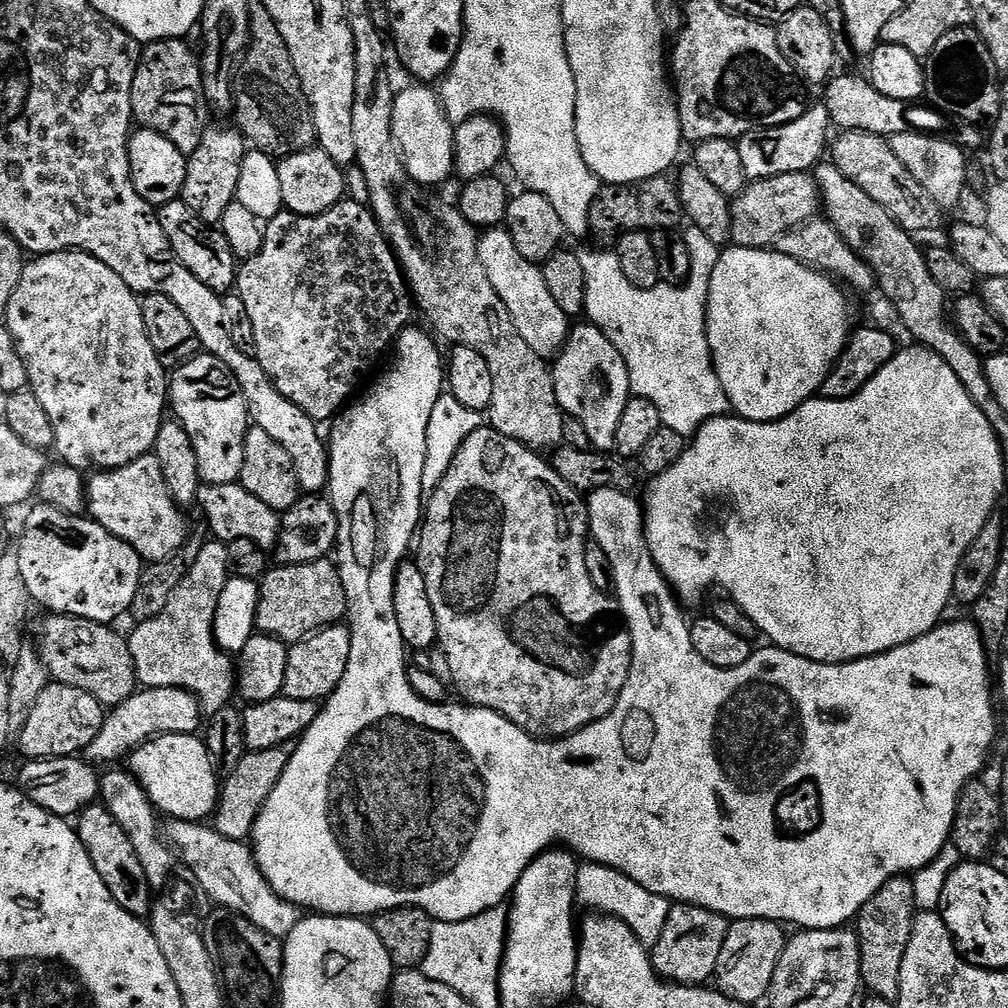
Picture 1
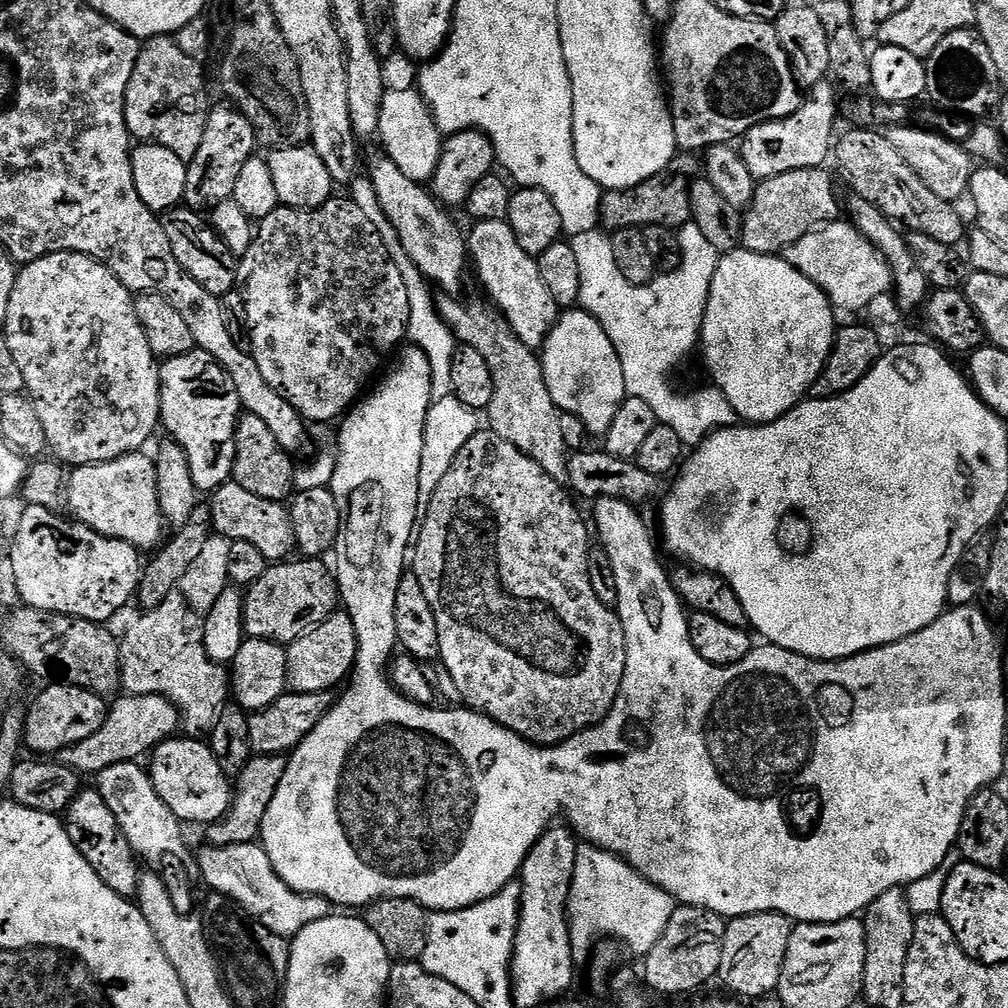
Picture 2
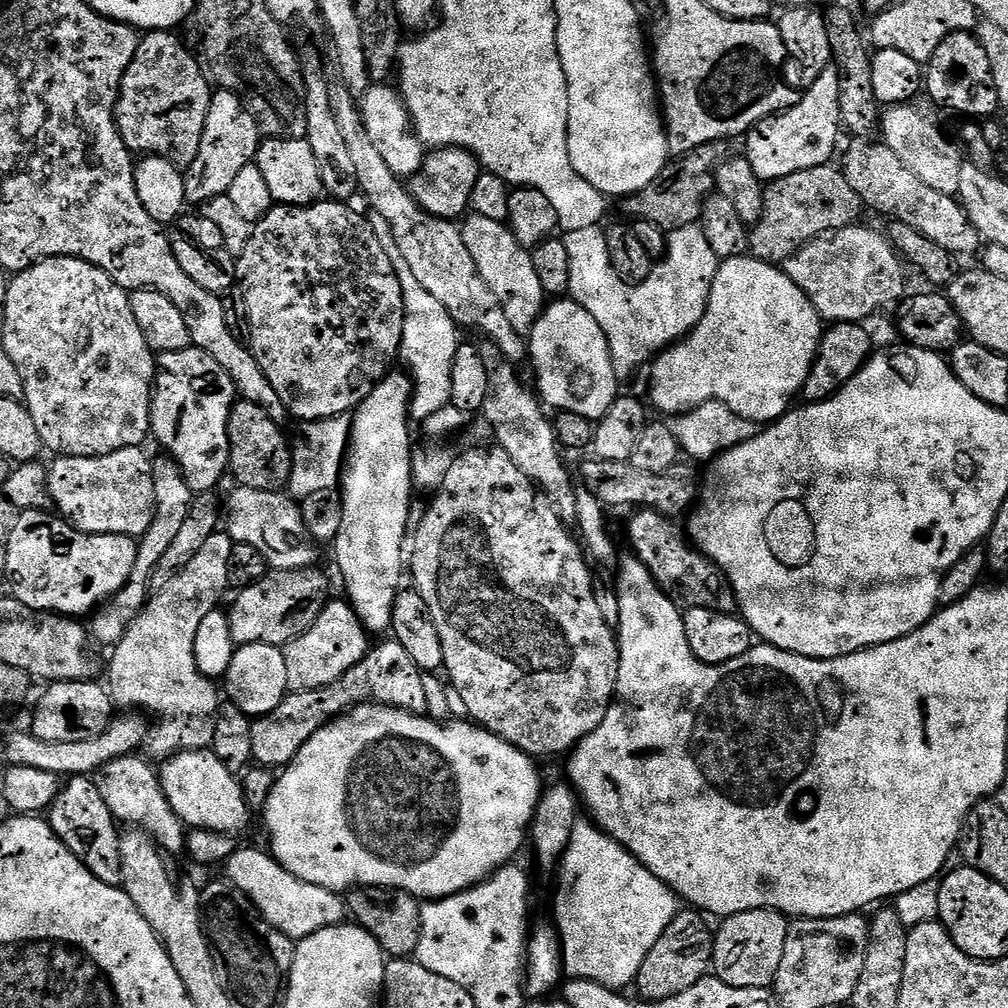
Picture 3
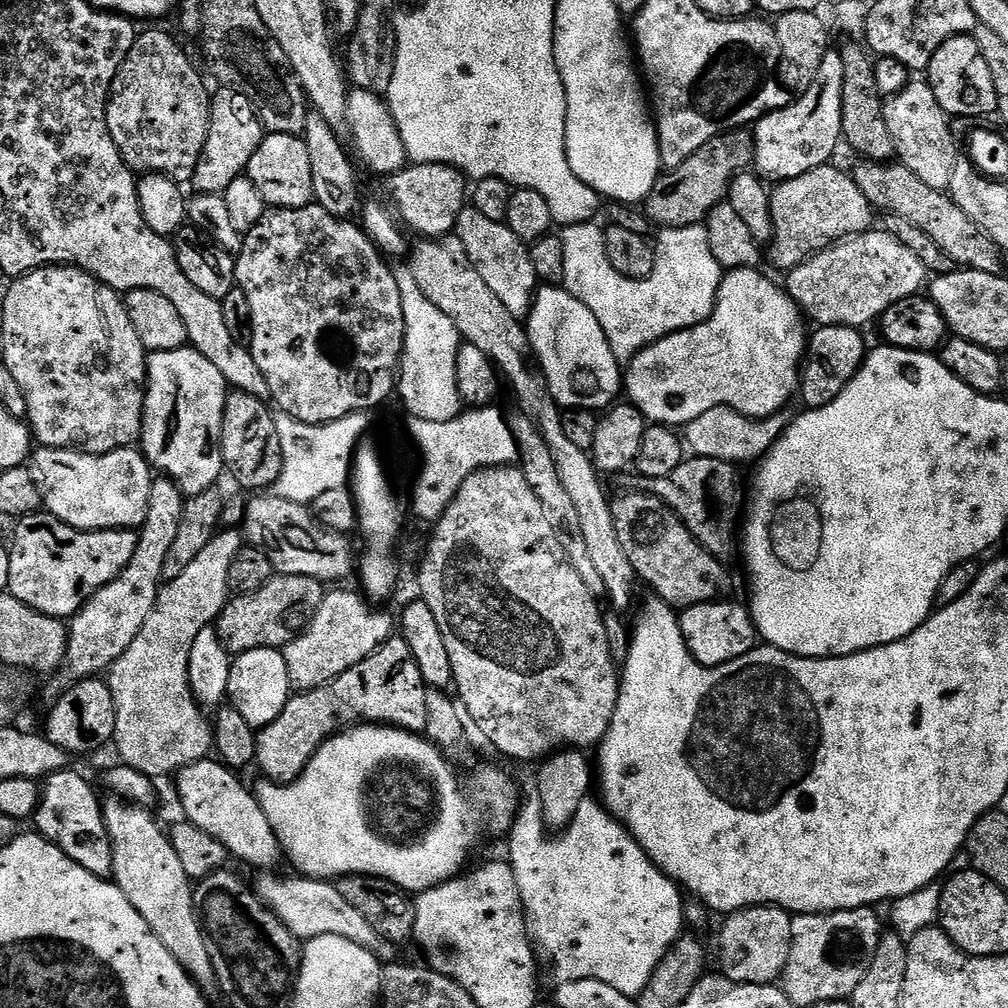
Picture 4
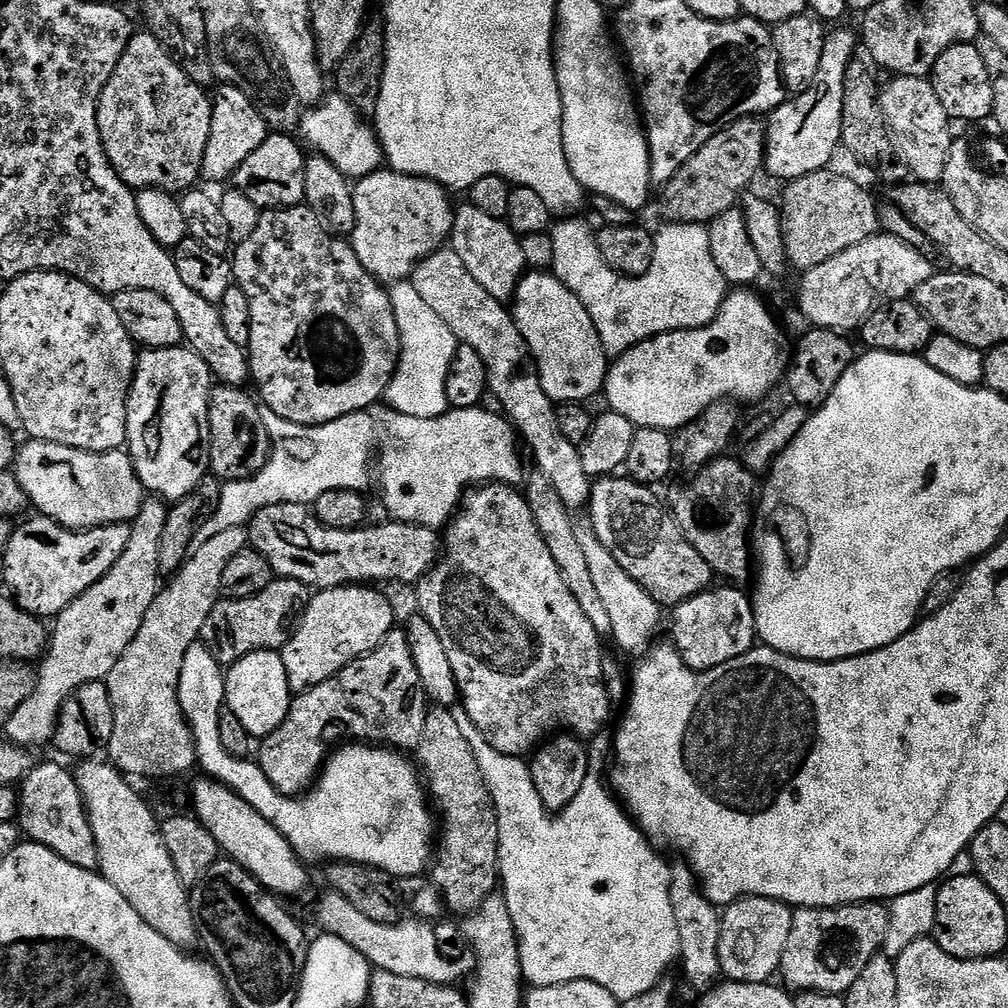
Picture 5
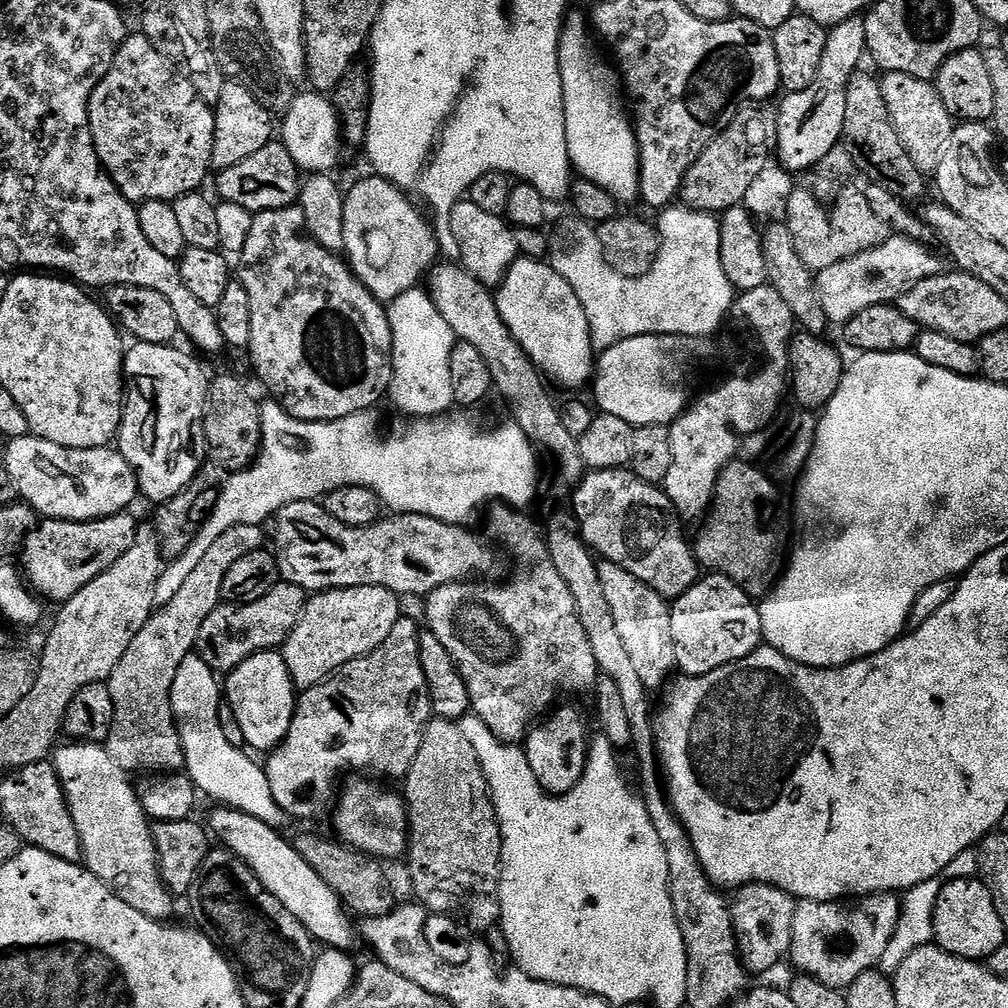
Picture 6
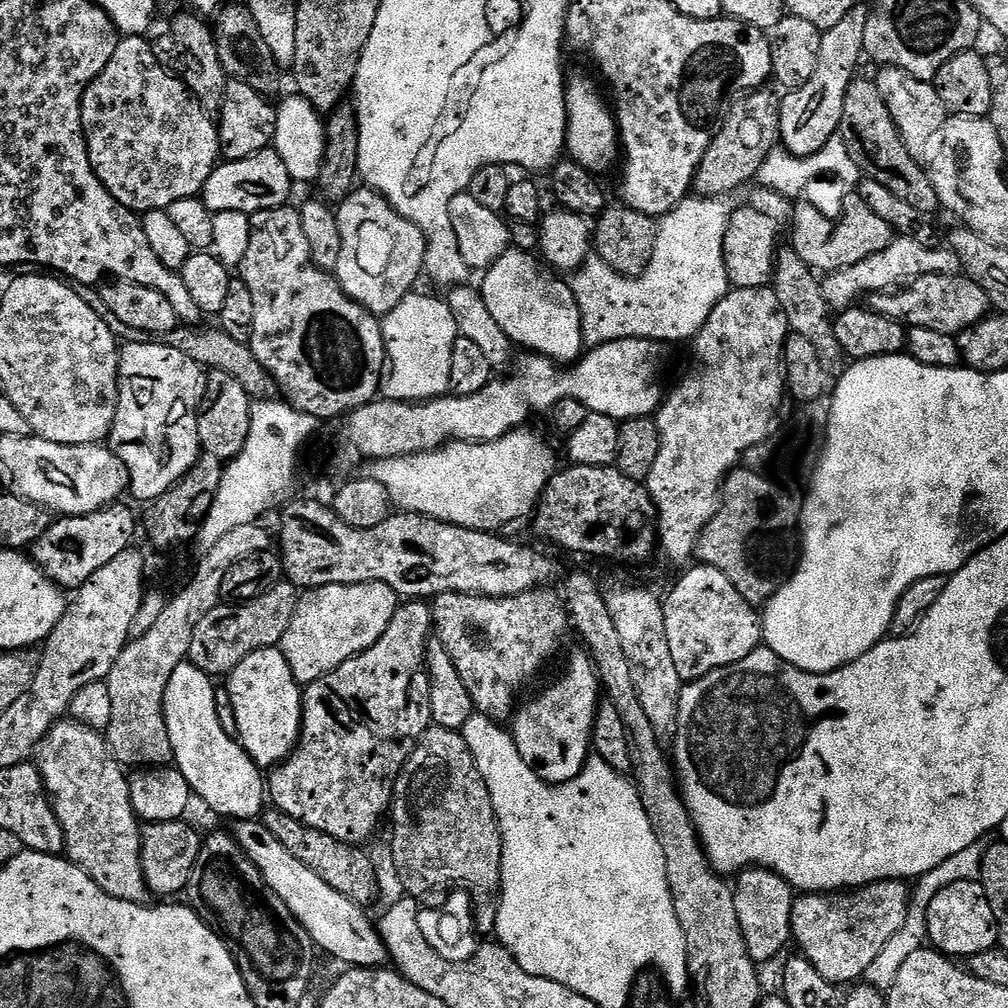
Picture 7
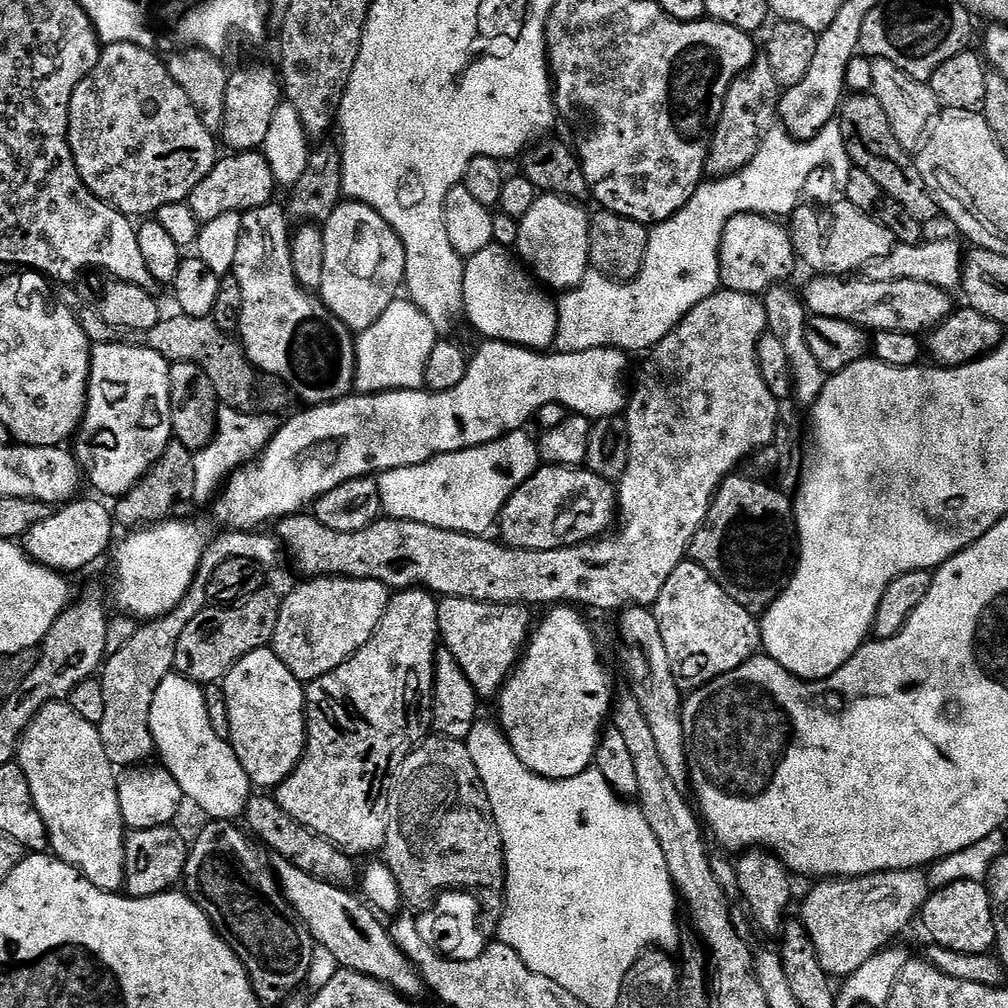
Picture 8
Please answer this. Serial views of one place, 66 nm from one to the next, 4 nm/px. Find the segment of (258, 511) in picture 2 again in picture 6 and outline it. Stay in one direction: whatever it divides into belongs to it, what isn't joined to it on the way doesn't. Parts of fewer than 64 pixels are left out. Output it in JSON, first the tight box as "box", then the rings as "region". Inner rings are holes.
{"box":[270,500,500,598],"region":[[[314,500],[290,502],[290,506],[282,506],[282,510],[278,510],[270,520],[270,529],[272,528],[270,555],[276,559],[281,581],[298,586],[308,594],[329,592],[335,588],[382,586],[401,598],[407,596],[424,598],[438,586],[488,578],[491,577],[488,576],[491,572],[496,572],[500,568],[500,560],[496,557],[497,549],[491,543],[483,539],[480,541],[472,533],[467,532],[469,530],[467,527],[438,522],[422,514],[392,514],[387,518],[381,518],[365,528],[351,528],[330,518],[323,503]]]}

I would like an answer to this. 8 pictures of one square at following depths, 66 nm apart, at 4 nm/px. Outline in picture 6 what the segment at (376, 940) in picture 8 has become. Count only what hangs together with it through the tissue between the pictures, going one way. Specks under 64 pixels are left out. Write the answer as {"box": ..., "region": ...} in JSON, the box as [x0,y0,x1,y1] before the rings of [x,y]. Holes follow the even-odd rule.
{"box":[211,806,358,953],"region":[[[216,806],[213,809],[211,835],[215,839],[217,836],[220,839],[217,841],[223,847],[233,852],[242,862],[246,862],[250,870],[254,870],[258,882],[262,882],[265,890],[274,894],[274,898],[278,898],[278,902],[282,902],[282,906],[286,906],[286,910],[290,910],[290,914],[294,914],[294,918],[298,918],[298,922],[306,926],[313,941],[321,945],[324,943],[328,948],[338,948],[341,952],[351,953],[352,947],[358,944],[358,932],[354,924],[352,928],[353,917],[336,897],[334,890],[330,890],[330,886],[326,886],[326,882],[322,882],[322,878],[318,878],[318,874],[310,870],[310,862],[306,862],[302,854],[298,854],[295,843],[288,841],[287,844],[276,833],[279,831],[273,825],[250,814],[227,806]]]}

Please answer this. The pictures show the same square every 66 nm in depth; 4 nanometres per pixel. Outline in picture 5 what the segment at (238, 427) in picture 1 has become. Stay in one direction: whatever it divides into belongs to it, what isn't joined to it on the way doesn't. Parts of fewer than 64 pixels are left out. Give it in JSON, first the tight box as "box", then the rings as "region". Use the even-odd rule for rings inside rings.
{"box":[126,346,214,502],"region":[[[181,346],[179,348],[153,348],[139,353],[136,361],[136,376],[132,380],[132,393],[128,397],[128,442],[126,451],[128,455],[132,457],[132,464],[136,468],[138,478],[153,497],[165,502],[181,500],[193,492],[199,484],[204,483],[206,477],[209,475],[212,466],[212,459],[210,458],[212,435],[210,434],[208,411],[210,410],[210,404],[212,402],[213,387],[214,377],[208,368],[208,363],[206,363],[197,352],[192,351],[192,349],[187,346]]]}

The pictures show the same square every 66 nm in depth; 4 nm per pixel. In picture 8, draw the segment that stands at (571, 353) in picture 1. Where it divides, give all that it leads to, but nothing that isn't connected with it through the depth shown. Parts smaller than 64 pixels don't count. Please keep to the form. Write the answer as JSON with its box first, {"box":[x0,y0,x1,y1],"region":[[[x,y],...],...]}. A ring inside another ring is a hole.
{"box":[463,243,560,350],"region":[[[493,243],[467,257],[463,311],[468,311],[473,326],[488,340],[503,340],[505,344],[519,344],[521,348],[533,350],[551,349],[560,331],[557,301],[547,296],[549,293],[529,275],[515,255],[508,254],[507,247]]]}

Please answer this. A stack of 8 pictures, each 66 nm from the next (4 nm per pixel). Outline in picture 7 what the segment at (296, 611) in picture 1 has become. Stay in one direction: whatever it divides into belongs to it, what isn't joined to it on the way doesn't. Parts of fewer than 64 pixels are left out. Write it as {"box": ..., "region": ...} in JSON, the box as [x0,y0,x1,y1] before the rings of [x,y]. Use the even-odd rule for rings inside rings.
{"box":[187,582,297,677],"region":[[[281,582],[253,600],[246,600],[237,605],[221,603],[197,621],[193,628],[187,659],[207,676],[227,677],[229,672],[236,669],[238,662],[242,662],[242,658],[263,648],[279,645],[282,634],[286,634],[286,626],[290,626],[290,618],[294,618],[297,599],[296,585]]]}

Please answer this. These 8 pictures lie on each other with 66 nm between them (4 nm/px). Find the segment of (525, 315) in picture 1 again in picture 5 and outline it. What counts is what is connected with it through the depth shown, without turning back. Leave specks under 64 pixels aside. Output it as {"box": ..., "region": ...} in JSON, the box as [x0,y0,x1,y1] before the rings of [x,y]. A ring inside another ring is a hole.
{"box":[450,202,526,302],"region":[[[464,202],[461,208],[459,205],[455,214],[450,237],[452,251],[466,262],[466,270],[474,274],[486,294],[501,302],[511,301],[516,295],[516,285],[526,274],[521,237],[516,235],[507,219],[490,218],[490,214],[478,210],[471,202]]]}

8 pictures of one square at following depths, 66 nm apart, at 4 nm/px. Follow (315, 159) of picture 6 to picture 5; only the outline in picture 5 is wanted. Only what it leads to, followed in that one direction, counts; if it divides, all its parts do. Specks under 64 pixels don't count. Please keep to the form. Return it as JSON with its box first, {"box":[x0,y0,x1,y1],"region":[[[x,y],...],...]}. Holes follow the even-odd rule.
{"box":[298,94,385,181],"region":[[[330,94],[313,108],[316,108],[313,112],[305,111],[301,115],[298,125],[299,139],[309,149],[312,147],[319,155],[334,162],[334,166],[338,166],[338,170],[342,170],[342,174],[353,181],[358,181],[371,172],[381,171],[385,158],[384,149],[380,147],[380,137],[376,135],[371,123],[363,124],[360,121],[355,103],[345,100],[339,94]]]}

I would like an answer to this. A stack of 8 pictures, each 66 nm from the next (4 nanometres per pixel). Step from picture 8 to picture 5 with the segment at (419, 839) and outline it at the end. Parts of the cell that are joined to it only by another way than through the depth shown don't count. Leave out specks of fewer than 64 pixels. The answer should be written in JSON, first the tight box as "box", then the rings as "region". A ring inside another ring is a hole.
{"box":[418,707,500,914],"region":[[[429,707],[426,726],[422,726],[418,764],[427,791],[438,812],[440,807],[439,815],[442,817],[438,828],[438,847],[430,864],[431,887],[439,891],[447,911],[449,908],[452,912],[471,914],[497,891],[500,859],[496,808],[492,805],[488,787],[484,785],[478,758],[462,734],[463,728],[455,711]]]}

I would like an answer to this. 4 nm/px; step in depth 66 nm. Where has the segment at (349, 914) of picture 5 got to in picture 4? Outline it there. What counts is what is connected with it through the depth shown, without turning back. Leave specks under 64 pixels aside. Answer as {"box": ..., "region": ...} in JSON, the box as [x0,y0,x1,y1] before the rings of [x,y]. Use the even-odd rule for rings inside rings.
{"box":[254,874,397,962],"region":[[[260,874],[254,880],[254,891],[268,909],[281,920],[301,942],[307,942],[314,938],[323,936],[337,936],[338,938],[350,938],[350,942],[358,942],[366,950],[370,950],[376,955],[376,959],[381,962],[392,962],[397,959],[397,945],[391,944],[342,894],[337,890],[335,883],[327,880],[313,880],[299,874],[291,874],[283,880],[276,874]]]}

